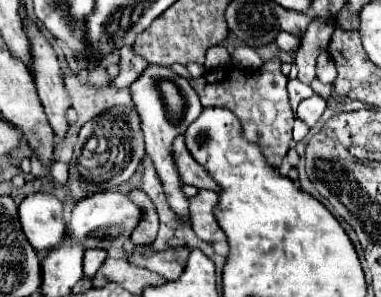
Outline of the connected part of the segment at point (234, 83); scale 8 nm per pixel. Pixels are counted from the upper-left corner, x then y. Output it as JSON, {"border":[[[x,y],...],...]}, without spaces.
{"border":[[[270,60],[262,64],[258,70],[236,68],[232,64],[226,68],[206,72],[192,82],[192,88],[198,92],[202,106],[220,106],[234,112],[242,122],[246,140],[258,144],[266,160],[278,168],[290,148],[294,124],[294,114],[290,110],[286,94],[286,82],[288,78],[280,72],[280,62]]]}

